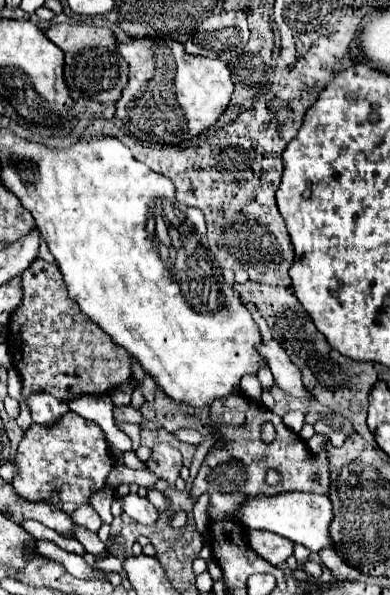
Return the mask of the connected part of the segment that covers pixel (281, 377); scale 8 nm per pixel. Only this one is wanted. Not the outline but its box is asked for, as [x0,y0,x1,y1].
[242,299,310,397]

